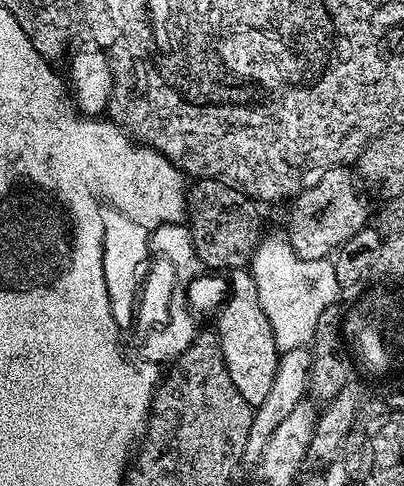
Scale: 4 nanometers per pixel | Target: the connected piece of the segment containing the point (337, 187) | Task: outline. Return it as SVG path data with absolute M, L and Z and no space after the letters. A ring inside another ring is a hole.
M329 167L321 175L321 183L309 187L289 207L289 235L287 242L293 246L295 253L304 259L323 259L332 256L349 236L366 226L365 203L357 196L357 187L353 184L354 176L348 175L345 167Z

